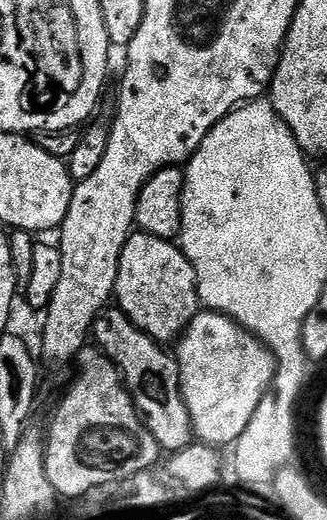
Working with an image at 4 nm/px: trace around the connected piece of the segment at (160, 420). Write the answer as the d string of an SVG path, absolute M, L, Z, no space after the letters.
M118 307L104 308L96 317L93 341L119 368L123 383L130 389L139 414L147 422L147 428L155 434L160 450L172 454L192 444L196 434L191 425L189 407L183 397L176 358L170 352L167 354L160 342L137 328Z

